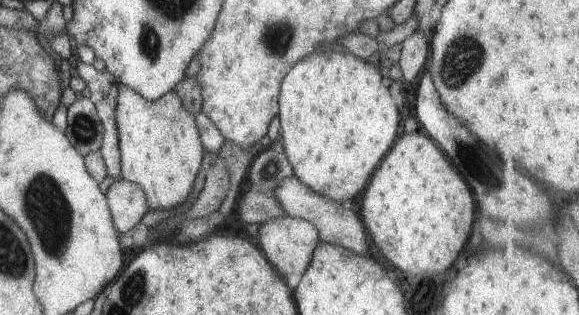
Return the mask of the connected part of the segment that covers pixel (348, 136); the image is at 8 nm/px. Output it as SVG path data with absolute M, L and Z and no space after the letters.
M315 51L313 55L303 57L301 61L297 61L281 80L278 93L278 118L281 127L281 138L278 146L284 151L289 165L292 167L292 175L295 176L303 185L307 185L315 193L330 199L331 201L348 204L352 197L361 192L368 179L371 177L376 165L381 161L381 158L387 153L391 144L399 135L399 115L397 115L397 107L391 101L391 95L387 87L381 83L381 74L379 69L366 60L359 59L353 54L337 53L335 51Z

